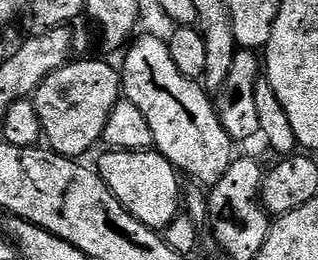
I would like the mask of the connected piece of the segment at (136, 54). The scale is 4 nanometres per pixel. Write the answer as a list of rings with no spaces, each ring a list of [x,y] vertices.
[[[136,36],[126,46],[122,57],[122,96],[131,100],[131,109],[145,115],[149,131],[153,131],[154,148],[169,159],[180,174],[188,173],[195,180],[192,182],[203,187],[217,184],[231,166],[233,142],[225,127],[221,127],[219,116],[215,114],[215,102],[208,90],[198,80],[177,71],[164,38]]]

